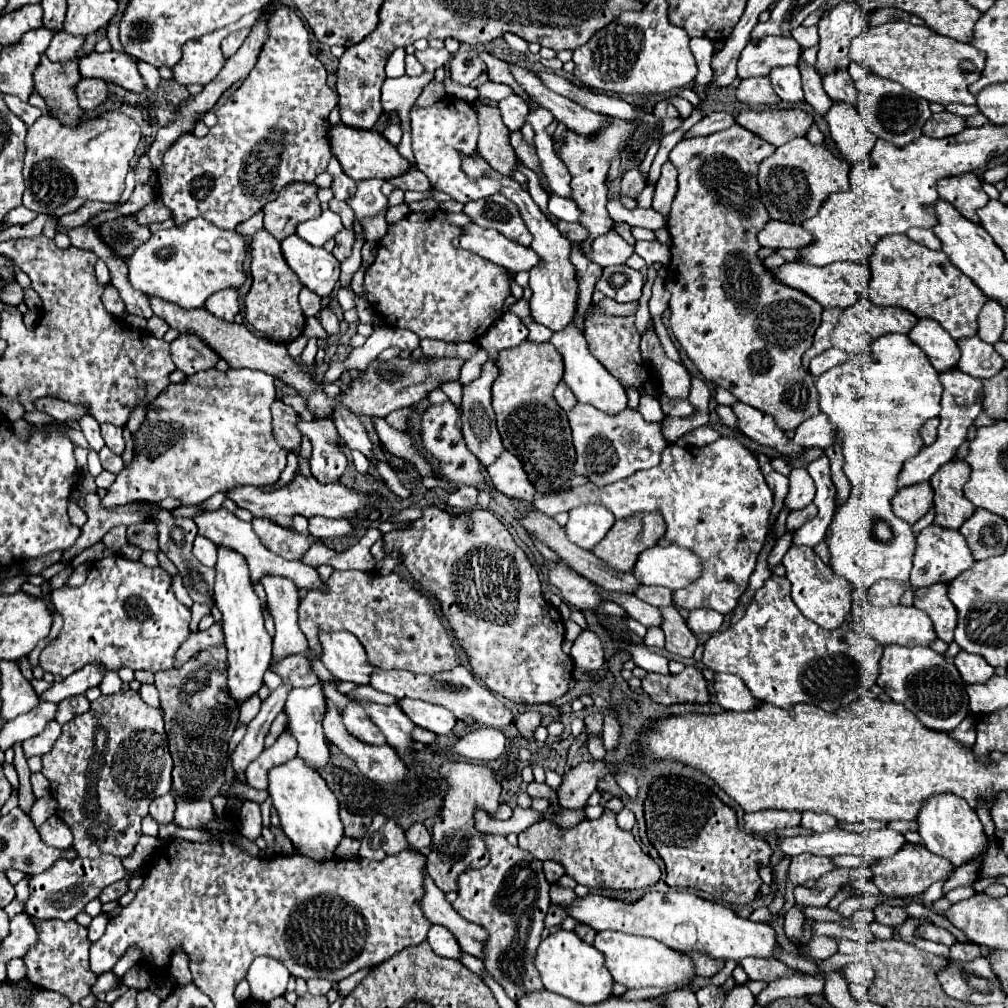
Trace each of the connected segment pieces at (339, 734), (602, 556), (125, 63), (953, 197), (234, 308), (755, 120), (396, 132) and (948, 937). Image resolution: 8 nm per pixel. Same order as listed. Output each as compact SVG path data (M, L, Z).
M329 702L329 716L325 716L325 736L329 742L339 746L343 754L347 754L357 768L373 782L397 782L407 778L405 764L393 752L393 748L385 746L369 746L357 738L353 738L341 720L335 704Z
M641 514L633 516L633 520L617 520L609 530L609 536L593 548L593 554L617 572L631 572L637 556L645 548L655 546L663 532L665 522L661 516Z
M91 52L77 58L77 68L83 78L101 78L111 84L119 84L131 92L143 92L145 84L137 70L135 60L119 52Z
M973 172L939 180L937 192L939 192L939 198L951 202L971 222L979 222L977 208L989 202L989 196L981 190L981 178Z
M223 288L223 290L215 292L205 302L205 308L209 312L213 312L217 318L233 320L235 314L239 312L239 292L237 292L237 288Z
M799 108L789 110L739 110L737 124L757 132L763 140L781 146L789 142L797 134L807 134L809 126L813 124L813 116Z
M393 112L391 116L391 120L388 122L383 135L391 144L397 146L402 138L402 129L401 129L401 121L397 112Z
M923 922L923 924L919 924L919 926L917 926L917 934L919 934L921 938L925 938L925 940L941 942L941 944L947 944L947 946L951 946L953 940L955 940L951 932L947 932L945 928L935 926L933 922Z

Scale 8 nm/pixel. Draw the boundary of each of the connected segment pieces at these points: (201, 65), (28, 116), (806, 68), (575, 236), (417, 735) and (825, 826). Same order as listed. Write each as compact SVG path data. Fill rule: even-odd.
M262 10L250 12L237 22L205 34L197 40L189 40L189 44L185 44L183 48L181 60L171 68L173 80L183 86L209 84L225 64L225 58L221 54L221 40L232 32L253 26L260 18Z
M5 94L3 96L3 100L5 100L5 104L9 106L9 110L15 114L15 116L19 116L21 120L25 120L25 124L27 126L31 126L43 112L39 110L39 108L35 108L35 106L31 106L29 102L23 102L23 100L19 100L17 96L13 96L13 94Z
M799 60L797 64L799 72L801 72L801 78L803 78L803 94L805 94L805 100L819 112L819 114L825 114L831 106L831 98L827 96L827 92L823 90L823 84L821 84L821 76L817 76L817 70L813 66L809 66L805 60Z
M559 220L559 222L557 222L557 228L559 228L559 232L561 232L563 236L567 236L571 242L583 242L583 240L587 240L587 236L589 236L589 230L587 230L585 226L581 226L579 222L569 224L569 222Z
M415 726L413 738L415 738L417 742L423 742L423 744L433 744L433 742L437 742L437 734L433 736L431 730L425 730L425 728L421 728L421 726Z
M803 812L803 820L801 820L803 828L809 828L813 832L825 832L833 826L837 826L837 820L829 814L817 814L817 812Z

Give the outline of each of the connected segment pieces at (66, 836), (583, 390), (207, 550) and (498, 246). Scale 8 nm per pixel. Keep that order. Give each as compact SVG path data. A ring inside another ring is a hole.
M59 816L47 818L45 824L41 826L39 834L41 834L41 840L51 848L59 848L59 850L73 848L73 834L71 834L69 826Z
M569 324L567 328L553 332L551 344L557 348L557 352L563 356L563 362L565 362L563 382L575 392L579 402L593 404L595 408L609 412L609 414L617 414L617 412L621 412L621 408L627 408L627 394L625 394L621 382L617 378L613 378L611 372L607 372L605 366L601 366L601 362L597 362L595 356L589 352L583 330Z
M197 536L197 538L195 538L193 554L195 554L195 558L197 558L201 564L205 564L205 566L211 566L211 568L213 568L213 564L217 562L217 546L215 546L211 540L207 540L205 536Z
M467 224L461 228L461 236L453 240L453 246L471 250L485 260L503 266L511 274L533 268L539 262L539 256L525 246L515 244L513 240L501 236L495 230L483 230L477 224Z

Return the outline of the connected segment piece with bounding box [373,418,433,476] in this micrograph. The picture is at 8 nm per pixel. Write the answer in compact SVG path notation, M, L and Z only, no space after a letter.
M373 418L373 424L375 424L375 430L377 430L377 434L379 434L379 440L385 444L385 448L387 448L391 454L401 456L401 458L413 462L415 468L417 468L417 472L419 472L421 476L433 476L431 466L427 464L427 460L423 458L423 454L419 454L419 452L413 448L413 442L411 442L411 438L409 438L405 432L391 428L383 418Z

